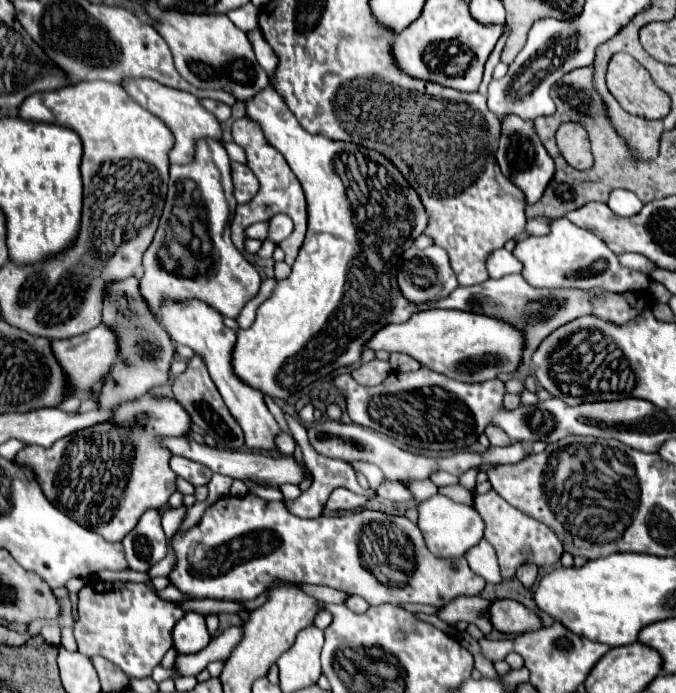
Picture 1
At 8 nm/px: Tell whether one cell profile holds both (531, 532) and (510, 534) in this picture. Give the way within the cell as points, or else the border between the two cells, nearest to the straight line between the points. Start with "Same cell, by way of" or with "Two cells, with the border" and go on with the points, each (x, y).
Same cell, by way of (530, 526), (520, 536)

